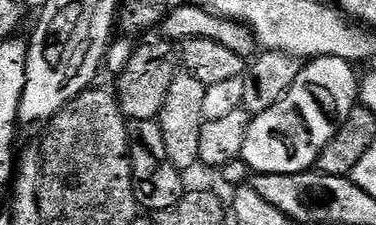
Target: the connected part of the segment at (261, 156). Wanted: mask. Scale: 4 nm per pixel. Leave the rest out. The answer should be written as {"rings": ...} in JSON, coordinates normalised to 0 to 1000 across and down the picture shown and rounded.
{"rings":[[[867,253],[822,267],[806,284],[787,347],[787,373],[731,467],[678,516],[657,573],[654,631],[641,711],[678,773],[691,769],[793,769],[827,760],[851,693],[851,658],[864,653],[896,600],[899,573],[920,538],[955,453],[955,329],[939,284],[907,258]]]}

